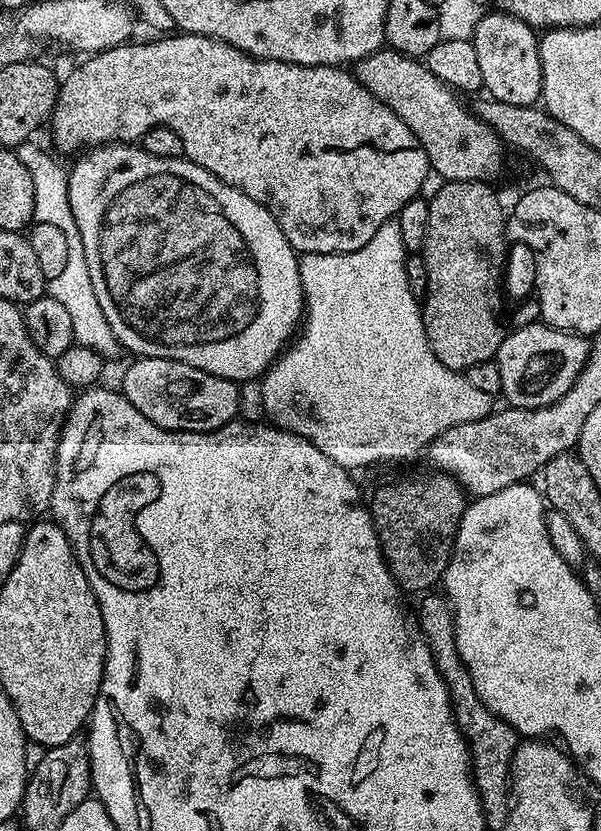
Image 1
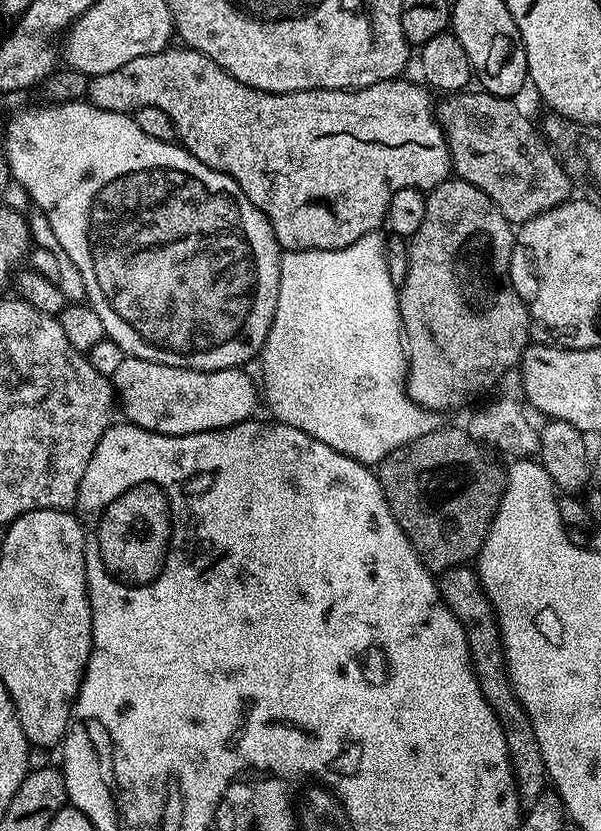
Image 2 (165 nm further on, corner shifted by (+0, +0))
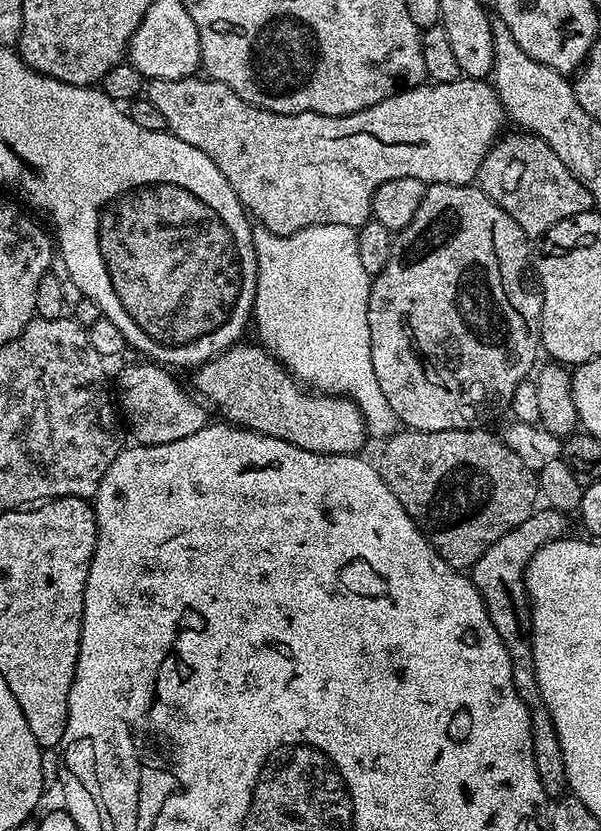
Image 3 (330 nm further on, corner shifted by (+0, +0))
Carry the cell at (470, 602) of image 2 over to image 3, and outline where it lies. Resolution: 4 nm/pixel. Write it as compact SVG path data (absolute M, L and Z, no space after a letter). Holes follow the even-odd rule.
M547 506L533 511L514 530L507 532L478 562L470 569L470 579L478 594L484 599L486 610L490 614L490 622L494 622L494 630L498 630L498 638L506 646L510 654L510 666L514 678L514 690L518 698L528 707L532 719L532 737L534 738L534 762L538 766L538 778L542 778L542 790L545 797L559 798L565 795L568 779L566 778L566 762L562 762L562 746L558 746L558 734L554 730L554 722L546 710L544 700L538 690L538 678L534 674L534 654L529 643L532 631L532 609L528 602L528 592L524 588L524 571L528 569L530 558L548 543L565 535L565 513Z

